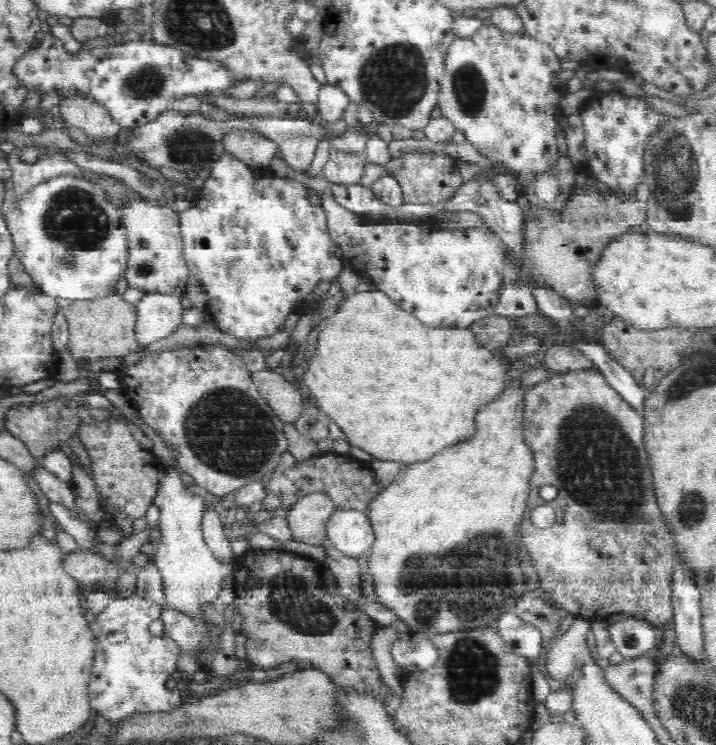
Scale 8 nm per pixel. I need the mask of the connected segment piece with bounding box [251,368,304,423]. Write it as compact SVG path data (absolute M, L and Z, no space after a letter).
M267 368L251 372L251 379L280 420L293 423L300 416L304 409L302 391L282 374Z

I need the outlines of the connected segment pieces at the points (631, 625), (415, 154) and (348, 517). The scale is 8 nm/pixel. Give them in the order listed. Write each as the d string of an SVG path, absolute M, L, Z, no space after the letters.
M630 617L626 620L610 622L609 618L607 619L605 621L607 621L606 624L612 642L617 651L622 654L624 660L644 655L644 652L655 646L654 627L646 620L638 621Z
M403 150L397 158L391 157L385 164L386 174L395 178L402 191L402 203L428 205L435 209L440 204L453 198L457 190L466 182L457 165L458 159L445 152L428 152L428 150Z
M335 508L326 524L326 537L340 552L354 558L361 557L371 548L373 530L367 513L360 509Z

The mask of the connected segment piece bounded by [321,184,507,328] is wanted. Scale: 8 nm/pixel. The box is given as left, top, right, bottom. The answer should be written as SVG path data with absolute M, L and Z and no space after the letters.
M330 185L321 195L321 207L327 217L327 226L331 239L342 252L341 261L344 268L356 272L365 270L368 278L378 290L385 292L396 300L404 309L409 309L420 316L426 324L454 324L458 328L467 328L478 318L494 313L494 304L500 296L506 260L499 250L501 239L486 234L482 228L430 230L428 226L414 226L408 223L377 222L366 223L358 215L350 213L334 202Z

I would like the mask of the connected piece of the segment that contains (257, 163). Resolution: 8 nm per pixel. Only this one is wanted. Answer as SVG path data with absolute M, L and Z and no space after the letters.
M235 130L224 138L225 153L231 153L253 169L268 165L281 156L278 142L269 140L256 132Z

